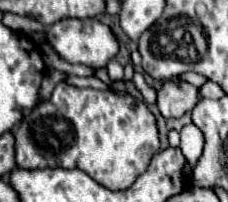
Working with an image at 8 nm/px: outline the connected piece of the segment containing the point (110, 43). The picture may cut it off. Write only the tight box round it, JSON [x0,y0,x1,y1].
[45,18,119,68]

